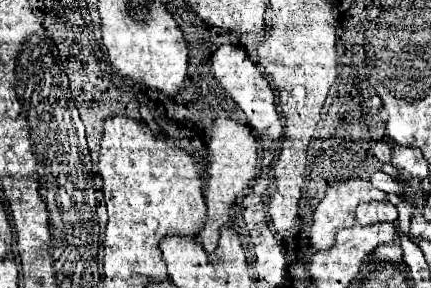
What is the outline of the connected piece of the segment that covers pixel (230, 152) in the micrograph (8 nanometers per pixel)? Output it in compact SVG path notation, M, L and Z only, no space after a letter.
M224 110L218 112L214 126L212 126L212 134L210 134L210 142L208 142L208 190L206 190L206 206L208 206L208 220L204 224L204 228L198 232L198 240L202 242L206 252L214 252L218 246L218 236L220 236L220 228L224 226L234 226L232 222L232 210L238 204L238 196L246 196L248 188L252 186L254 178L258 173L258 162L256 162L258 154L256 154L256 140L252 136L252 132L238 124L236 120L228 118L228 114Z

